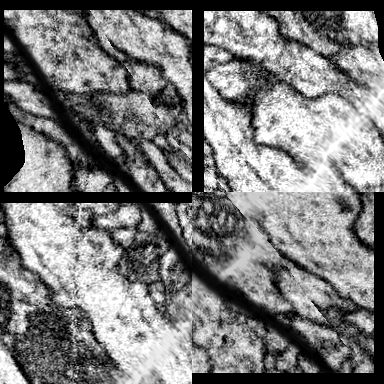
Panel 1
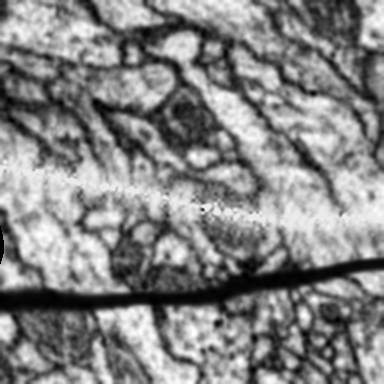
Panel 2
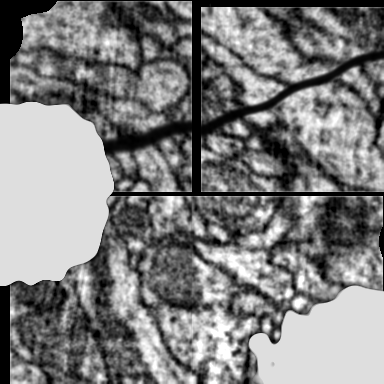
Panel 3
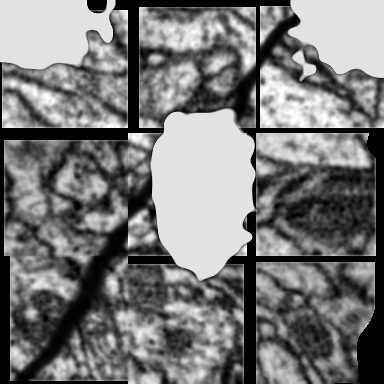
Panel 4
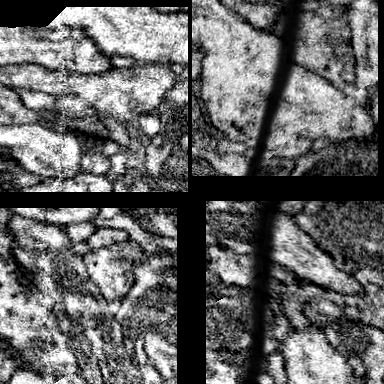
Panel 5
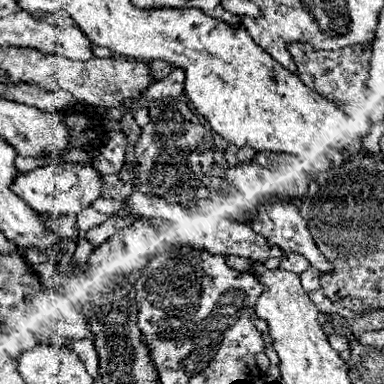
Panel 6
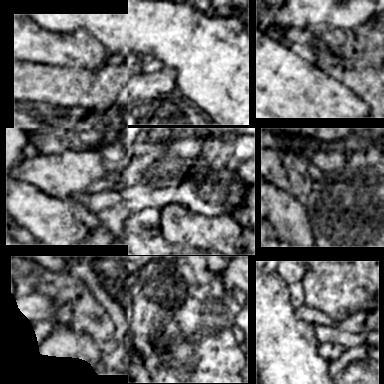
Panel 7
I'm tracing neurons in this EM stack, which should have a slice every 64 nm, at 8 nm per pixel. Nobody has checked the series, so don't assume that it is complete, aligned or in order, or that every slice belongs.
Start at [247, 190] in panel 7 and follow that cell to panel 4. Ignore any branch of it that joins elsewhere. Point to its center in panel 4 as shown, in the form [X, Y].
[268, 251]

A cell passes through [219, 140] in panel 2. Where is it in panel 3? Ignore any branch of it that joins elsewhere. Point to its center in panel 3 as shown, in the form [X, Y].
[239, 128]

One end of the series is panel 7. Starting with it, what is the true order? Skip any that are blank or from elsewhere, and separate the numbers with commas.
7, 6, 5, 4, 3, 2, 1

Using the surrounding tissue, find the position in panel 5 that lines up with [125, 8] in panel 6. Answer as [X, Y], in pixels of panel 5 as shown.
[142, 12]

